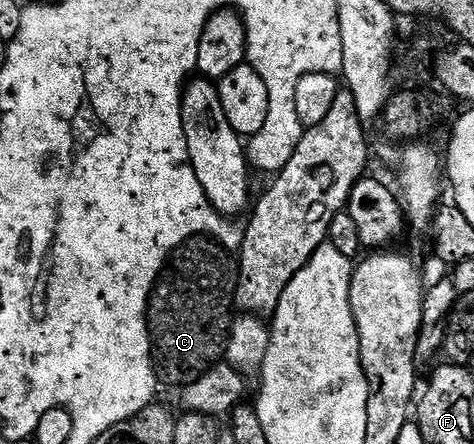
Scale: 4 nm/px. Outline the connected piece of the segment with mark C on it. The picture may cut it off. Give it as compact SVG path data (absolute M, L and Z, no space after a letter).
M207 236L189 237L170 255L170 260L148 299L148 337L152 340L152 360L156 376L168 385L183 387L198 383L215 365L225 360L228 333L236 309L238 261L219 241Z

